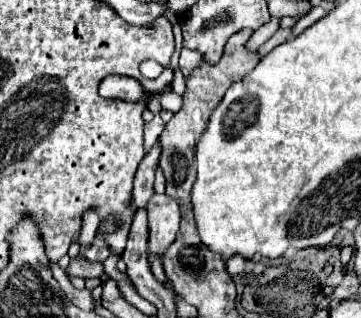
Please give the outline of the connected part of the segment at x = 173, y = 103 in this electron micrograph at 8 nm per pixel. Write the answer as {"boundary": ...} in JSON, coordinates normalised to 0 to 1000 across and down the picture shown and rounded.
{"boundary":[[[460,289],[460,296],[449,296],[449,308],[443,308],[443,340],[449,340],[449,346],[493,352],[499,333],[504,333],[504,308],[499,308],[493,296],[482,296],[482,289]]]}

